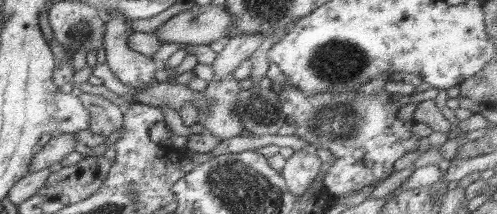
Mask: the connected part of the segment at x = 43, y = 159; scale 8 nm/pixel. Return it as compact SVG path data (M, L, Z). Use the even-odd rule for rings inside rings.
M76 133L52 136L46 145L40 147L33 155L28 173L44 170L52 164L62 161L70 152L76 150L77 141Z

